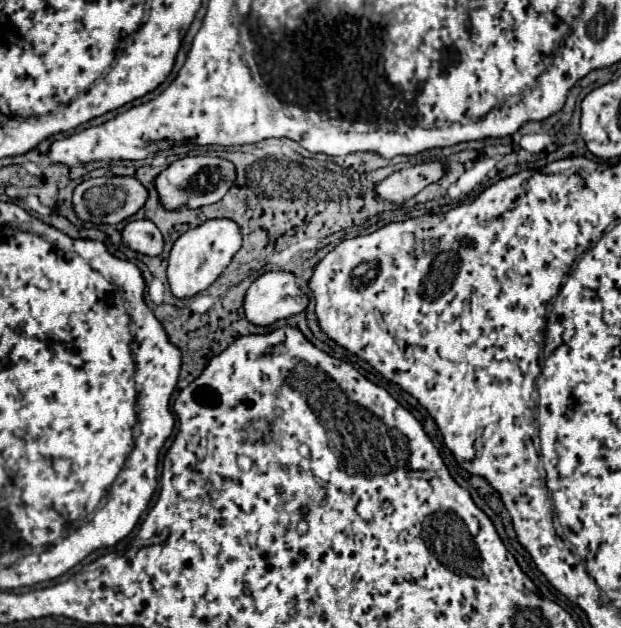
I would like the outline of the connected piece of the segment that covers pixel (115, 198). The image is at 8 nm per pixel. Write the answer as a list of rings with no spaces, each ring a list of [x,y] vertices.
[[[97,177],[79,183],[73,191],[73,211],[81,221],[89,221],[93,225],[101,223],[121,223],[137,213],[147,199],[147,189],[133,177]]]

